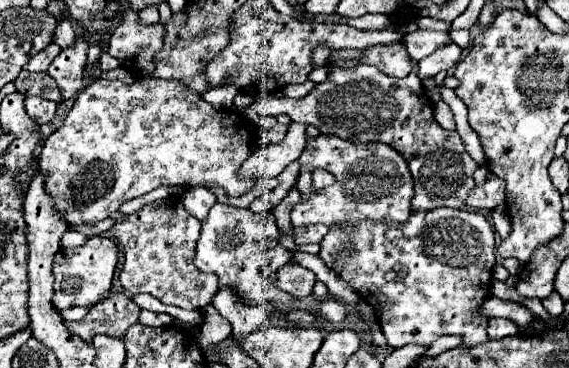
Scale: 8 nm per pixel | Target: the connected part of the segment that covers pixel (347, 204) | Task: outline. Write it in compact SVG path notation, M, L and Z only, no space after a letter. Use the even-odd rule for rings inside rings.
M321 134L319 138L307 140L307 148L299 158L299 164L301 172L297 178L297 190L301 192L301 200L291 210L293 226L331 226L335 222L353 224L355 220L359 222L367 218L405 222L411 214L413 178L409 174L405 158L401 158L401 154L397 154L397 150L393 150L391 146L385 146L381 142L355 144L349 140ZM317 168L333 174L335 182L323 190L315 190L313 172Z

